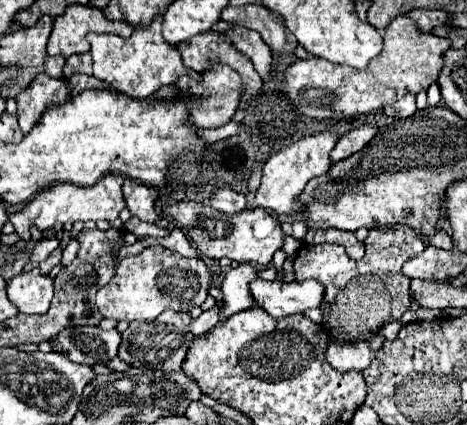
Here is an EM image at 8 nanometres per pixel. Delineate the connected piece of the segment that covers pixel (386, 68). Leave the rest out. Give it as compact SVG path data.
M409 16L395 18L385 30L383 52L367 70L337 66L321 58L297 60L287 68L287 94L295 100L301 114L317 120L343 120L369 114L397 102L405 92L417 94L435 84L445 64L443 54L449 48L451 40L423 32Z

